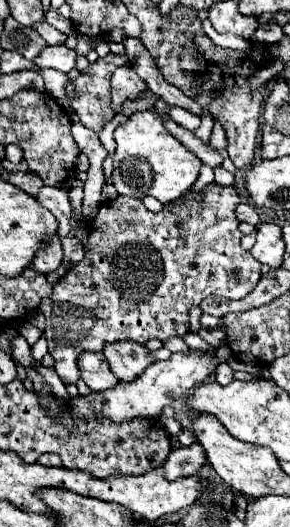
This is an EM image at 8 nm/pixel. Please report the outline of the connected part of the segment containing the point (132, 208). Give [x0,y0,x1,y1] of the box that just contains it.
[40,183,260,383]

